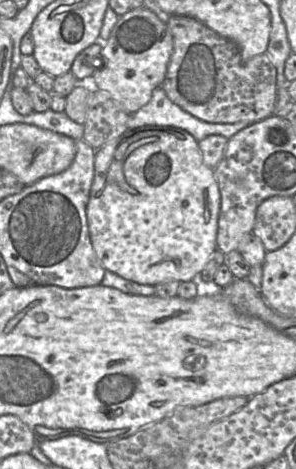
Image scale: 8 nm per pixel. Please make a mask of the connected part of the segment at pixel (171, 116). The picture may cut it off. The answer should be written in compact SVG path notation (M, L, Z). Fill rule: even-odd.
M162 86L154 89L151 100L145 106L129 116L128 129L136 129L144 125L183 129L191 134L197 142L211 135L220 135L230 139L249 126L244 122L219 124L200 120L170 101Z

